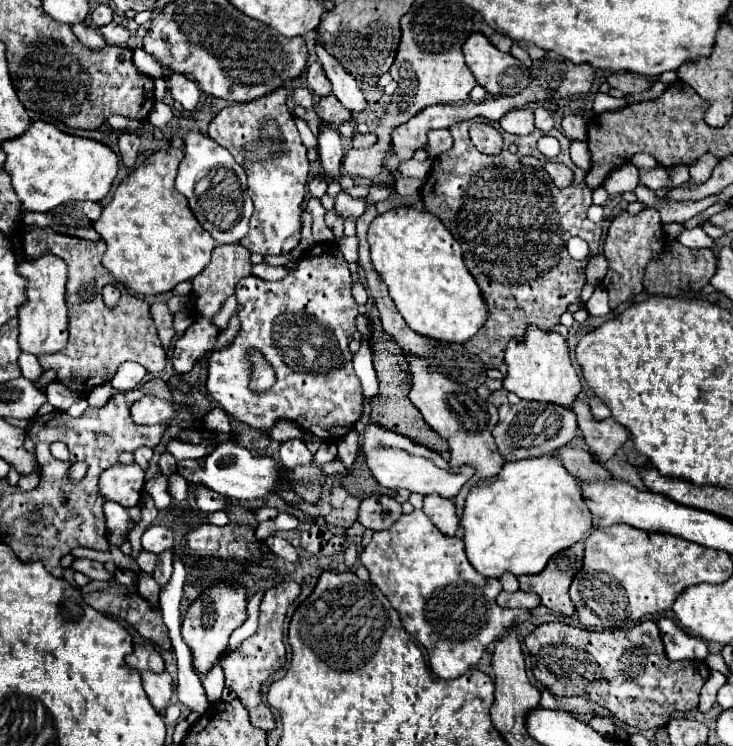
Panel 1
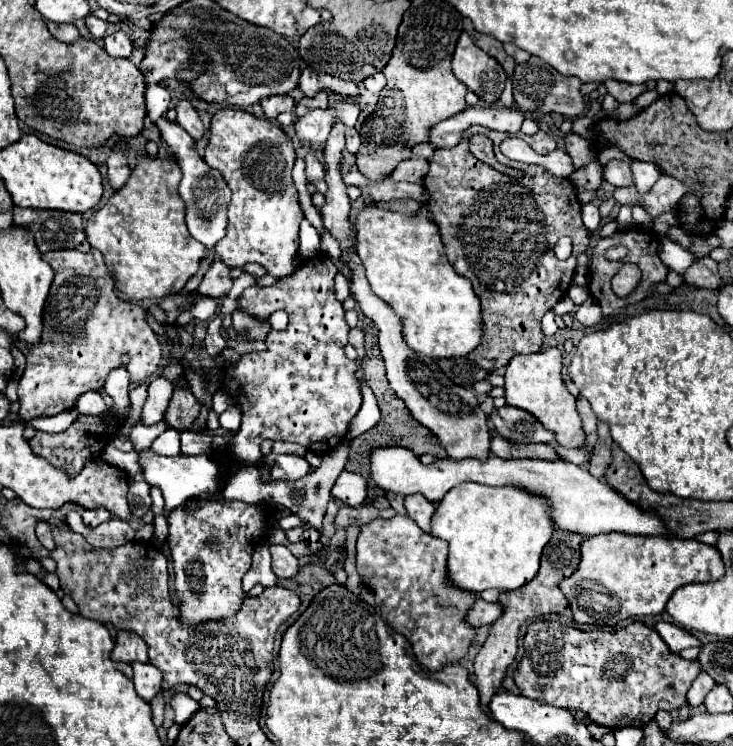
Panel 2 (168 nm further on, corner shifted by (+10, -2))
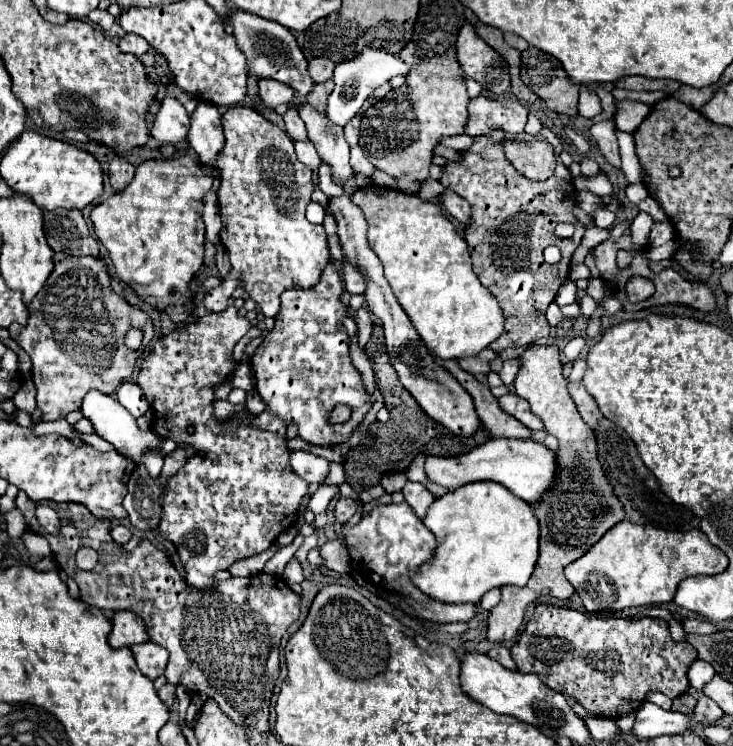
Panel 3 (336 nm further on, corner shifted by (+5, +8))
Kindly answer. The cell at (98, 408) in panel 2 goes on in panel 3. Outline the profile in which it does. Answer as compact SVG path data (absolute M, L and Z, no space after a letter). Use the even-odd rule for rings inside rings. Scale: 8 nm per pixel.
M93 389L93 391L89 391L85 395L85 401L81 405L81 411L93 423L93 427L95 427L95 431L97 431L99 437L103 437L109 443L113 443L113 447L121 455L133 459L135 463L141 463L141 459L145 457L145 453L159 451L159 447L163 443L163 439L155 431L143 431L143 429L139 429L139 425L131 417L131 413L113 395L107 395L107 393L101 393L101 391Z

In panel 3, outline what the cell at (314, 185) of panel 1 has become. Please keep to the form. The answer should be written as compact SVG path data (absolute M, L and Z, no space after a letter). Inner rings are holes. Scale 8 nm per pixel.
M293 105L285 113L285 129L287 129L287 133L289 133L291 139L295 139L295 141L307 141L307 127L301 121L301 117L299 117L299 113L297 113L297 109Z

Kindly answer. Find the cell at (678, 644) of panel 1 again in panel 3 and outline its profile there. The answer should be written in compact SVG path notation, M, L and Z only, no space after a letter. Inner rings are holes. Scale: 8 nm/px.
M683 619L681 621L685 633L695 633L695 635L709 635L715 633L715 625L709 621L701 621L701 619Z

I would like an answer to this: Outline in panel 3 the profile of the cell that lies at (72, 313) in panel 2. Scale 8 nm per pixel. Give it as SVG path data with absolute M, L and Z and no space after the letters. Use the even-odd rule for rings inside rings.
M55 253L53 261L53 273L29 307L31 315L27 325L14 322L8 328L11 337L33 361L31 371L43 421L63 419L81 407L87 391L99 389L113 393L121 381L131 377L143 349L135 353L125 349L123 337L129 327L143 329L145 347L155 337L153 319L113 291L105 259Z

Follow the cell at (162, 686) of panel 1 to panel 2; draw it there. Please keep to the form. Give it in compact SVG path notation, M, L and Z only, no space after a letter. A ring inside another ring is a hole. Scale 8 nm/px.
M132 663L132 669L134 669L134 687L136 687L136 693L150 701L156 693L162 691L160 683L162 683L162 671L158 667L154 667L152 663Z

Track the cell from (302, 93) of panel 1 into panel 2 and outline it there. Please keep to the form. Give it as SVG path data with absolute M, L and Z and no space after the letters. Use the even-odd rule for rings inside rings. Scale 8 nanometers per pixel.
M272 95L268 99L262 99L260 107L262 107L266 119L276 119L282 111L294 109L294 99L290 95Z

